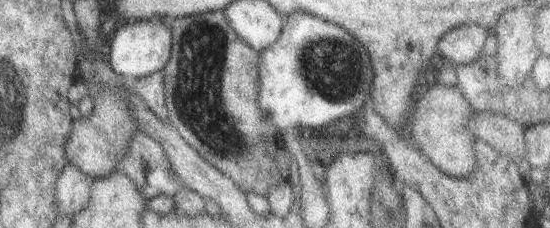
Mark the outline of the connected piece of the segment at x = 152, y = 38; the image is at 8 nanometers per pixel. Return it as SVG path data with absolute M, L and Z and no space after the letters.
M151 17L134 23L115 25L112 37L106 40L105 58L110 69L124 78L138 79L164 68L171 53L171 29L160 20Z

